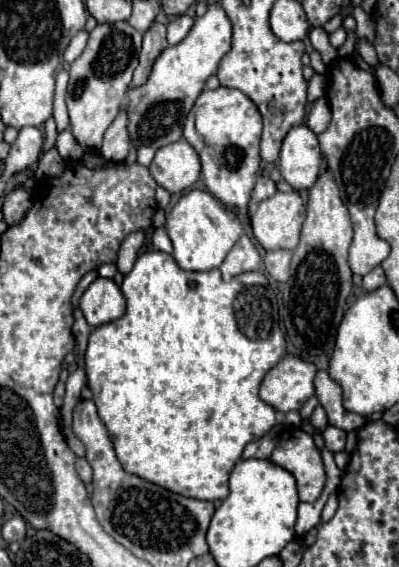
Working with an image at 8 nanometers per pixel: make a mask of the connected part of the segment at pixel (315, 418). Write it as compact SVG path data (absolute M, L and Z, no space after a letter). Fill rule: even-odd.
M318 405L314 411L312 411L312 417L310 417L312 425L318 429L318 431L324 431L328 427L328 417L326 417L326 411L322 405Z

